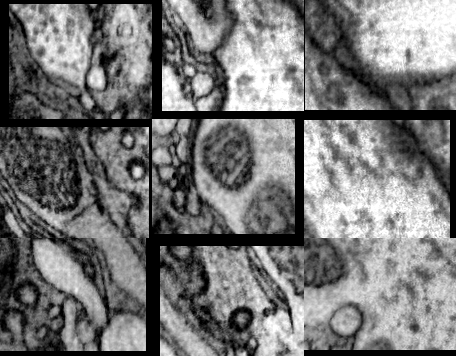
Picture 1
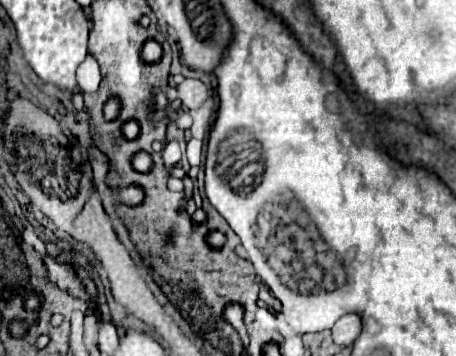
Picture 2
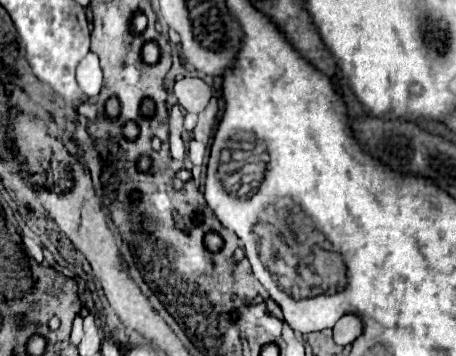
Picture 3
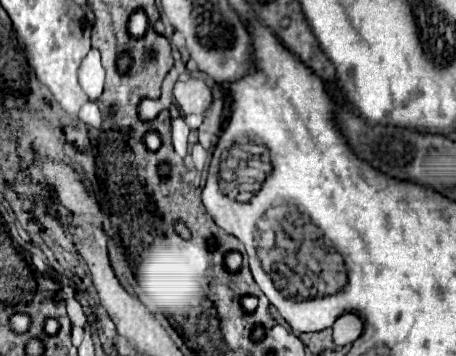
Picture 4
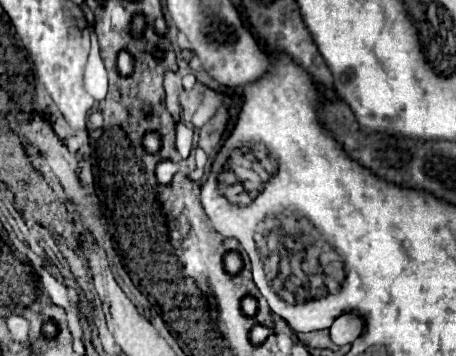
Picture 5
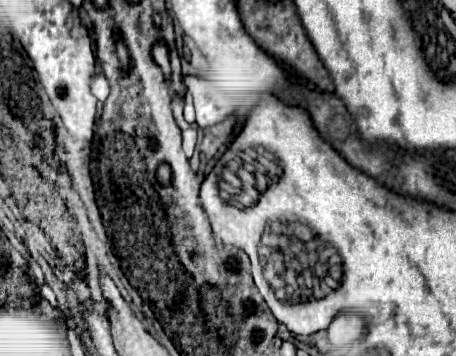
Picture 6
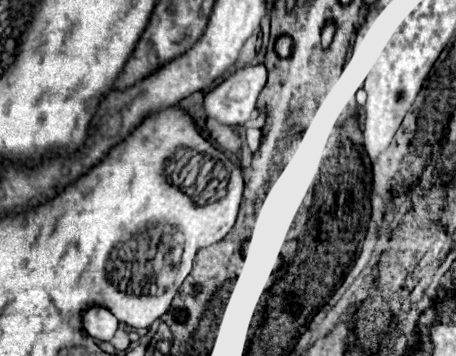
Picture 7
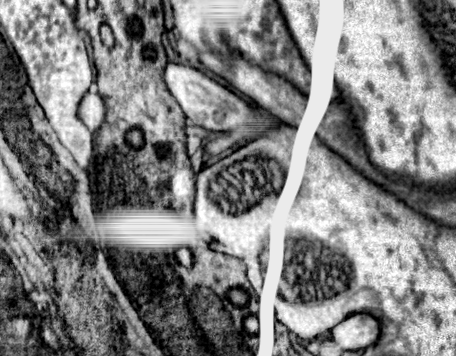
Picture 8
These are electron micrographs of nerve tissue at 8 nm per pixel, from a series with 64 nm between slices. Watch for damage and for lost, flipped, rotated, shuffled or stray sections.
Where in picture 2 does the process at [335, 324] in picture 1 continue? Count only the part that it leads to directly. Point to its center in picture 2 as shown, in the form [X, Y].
[349, 327]

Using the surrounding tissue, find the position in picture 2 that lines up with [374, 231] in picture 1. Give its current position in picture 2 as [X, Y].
[380, 230]

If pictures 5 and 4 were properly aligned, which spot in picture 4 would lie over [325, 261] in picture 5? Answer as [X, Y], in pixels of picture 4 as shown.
[325, 261]

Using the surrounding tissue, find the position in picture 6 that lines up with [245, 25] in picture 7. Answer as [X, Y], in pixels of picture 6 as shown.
[200, 30]

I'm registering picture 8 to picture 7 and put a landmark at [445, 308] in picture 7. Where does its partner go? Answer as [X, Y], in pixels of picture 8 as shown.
[16, 300]

